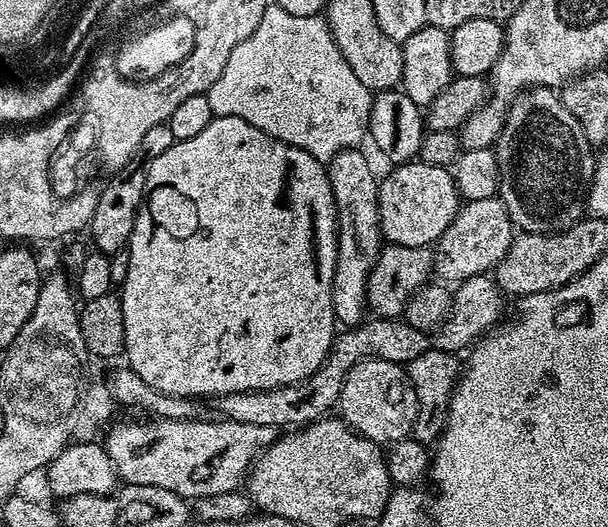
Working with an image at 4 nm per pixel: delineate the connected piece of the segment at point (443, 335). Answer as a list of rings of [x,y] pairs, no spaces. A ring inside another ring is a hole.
[[[479,273],[455,286],[450,315],[441,323],[439,329],[431,334],[431,337],[410,327],[403,319],[373,316],[371,319],[361,321],[359,325],[345,328],[333,340],[332,349],[324,361],[324,366],[307,381],[283,385],[277,389],[227,393],[215,398],[214,409],[216,405],[217,411],[220,412],[217,414],[221,418],[238,423],[254,423],[258,427],[274,427],[278,431],[287,430],[289,427],[311,425],[312,422],[319,421],[329,411],[337,408],[337,401],[347,373],[358,362],[376,358],[407,363],[430,348],[428,340],[432,340],[431,344],[437,349],[459,354],[460,349],[467,350],[475,345],[505,316],[504,301],[506,301],[505,294],[501,293],[495,280],[488,273]]]

